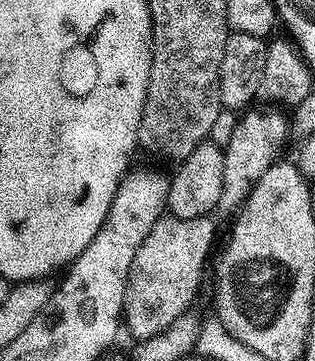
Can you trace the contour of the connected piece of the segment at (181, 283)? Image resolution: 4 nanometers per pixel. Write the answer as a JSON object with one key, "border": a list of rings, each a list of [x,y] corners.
{"border":[[[164,216],[141,240],[137,256],[129,268],[125,288],[122,321],[125,330],[139,342],[145,342],[165,333],[178,318],[184,317],[199,294],[203,282],[203,265],[212,257],[211,245],[215,242],[215,226],[210,217],[181,220]]]}

